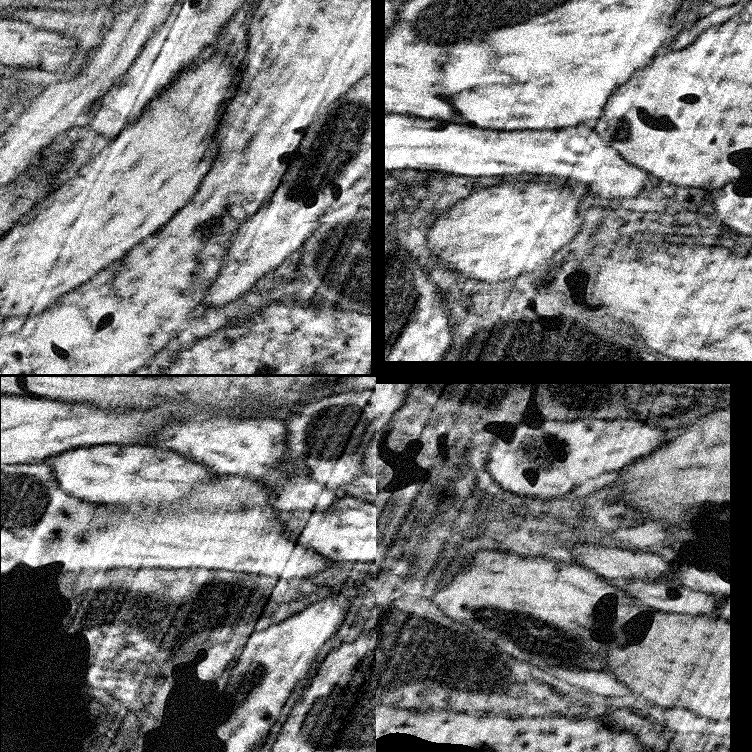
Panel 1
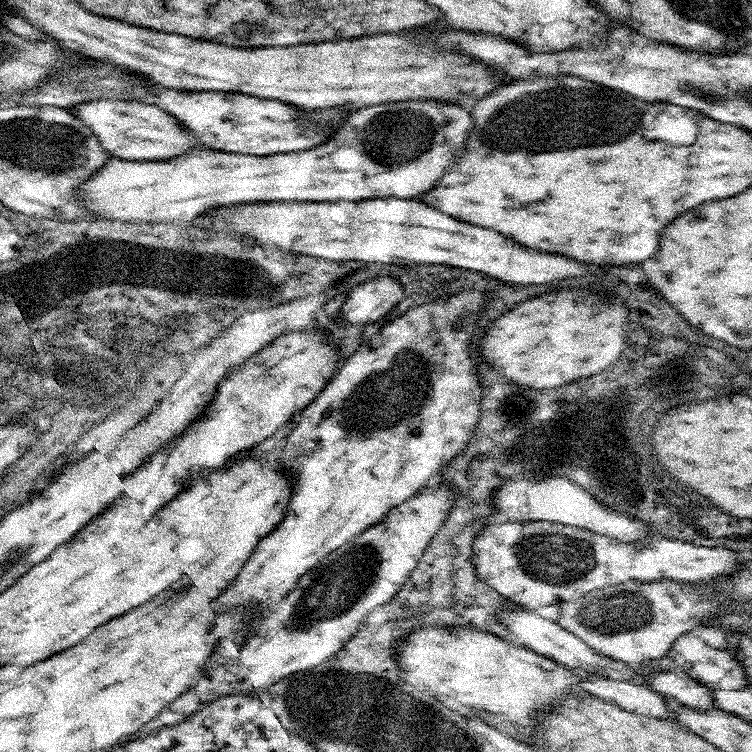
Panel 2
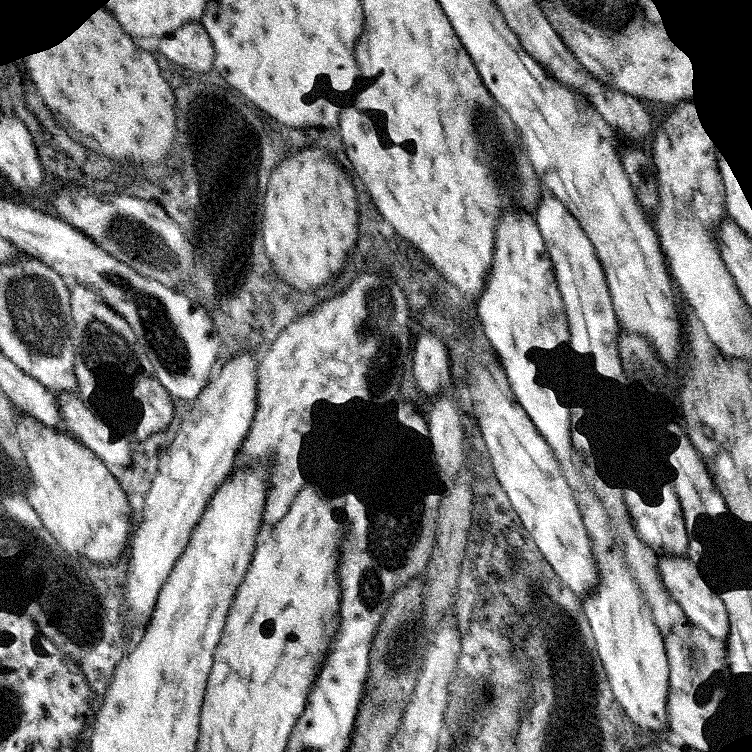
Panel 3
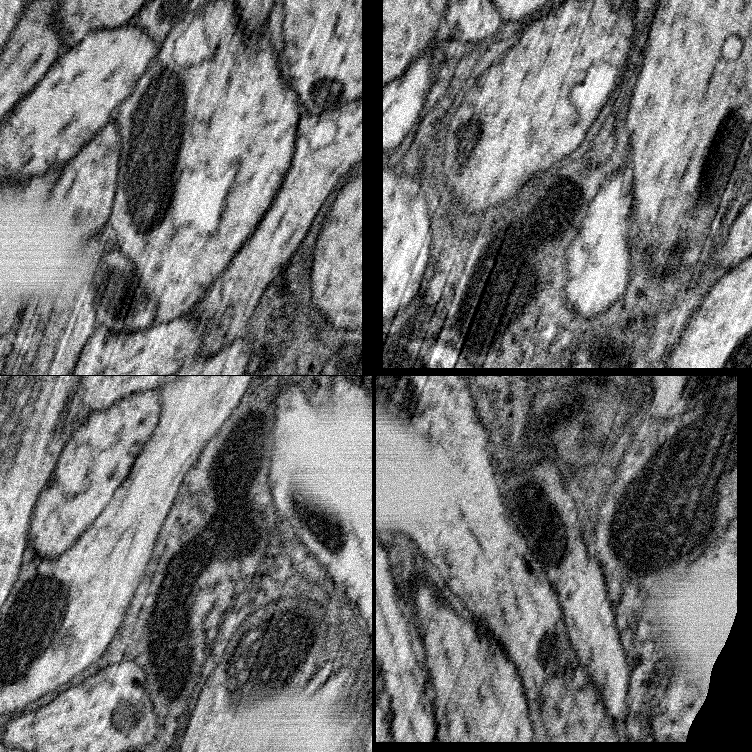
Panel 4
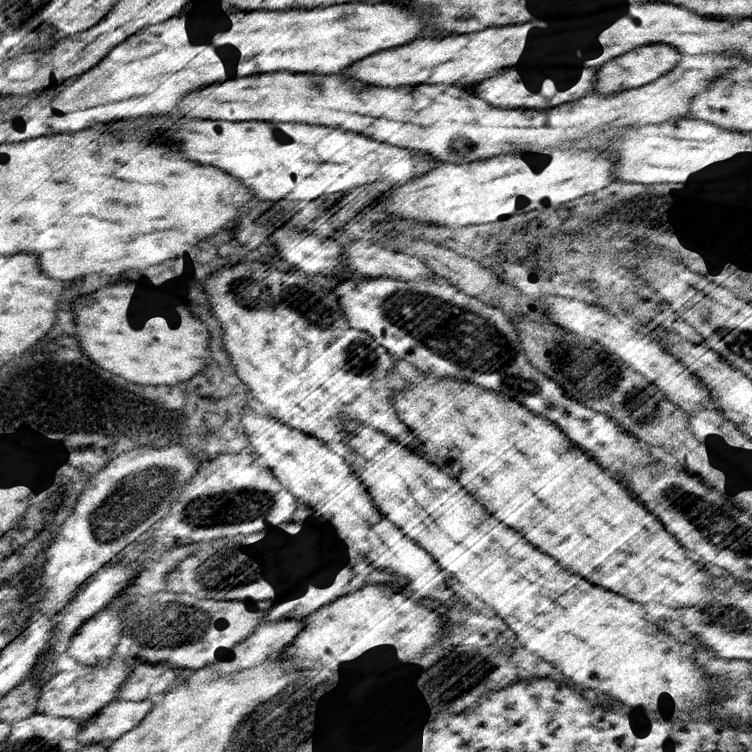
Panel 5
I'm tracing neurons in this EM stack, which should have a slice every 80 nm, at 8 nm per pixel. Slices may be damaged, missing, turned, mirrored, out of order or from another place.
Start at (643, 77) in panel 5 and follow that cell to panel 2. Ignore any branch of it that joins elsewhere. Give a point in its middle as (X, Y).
(130, 130)

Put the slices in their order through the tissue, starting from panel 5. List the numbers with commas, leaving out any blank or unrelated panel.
5, 3, 2, 1, 4

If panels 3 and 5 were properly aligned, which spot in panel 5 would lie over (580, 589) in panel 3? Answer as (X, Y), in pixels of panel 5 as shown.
(584, 183)

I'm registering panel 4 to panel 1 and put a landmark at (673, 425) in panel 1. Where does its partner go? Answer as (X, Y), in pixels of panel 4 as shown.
(628, 139)

